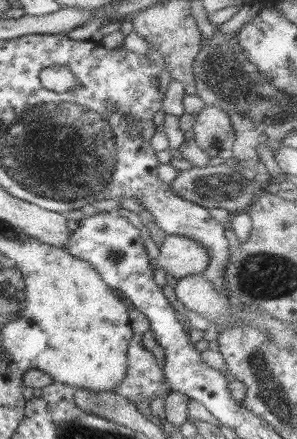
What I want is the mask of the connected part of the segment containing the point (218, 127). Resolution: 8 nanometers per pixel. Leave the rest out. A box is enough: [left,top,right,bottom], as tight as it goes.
[190,104,236,160]

